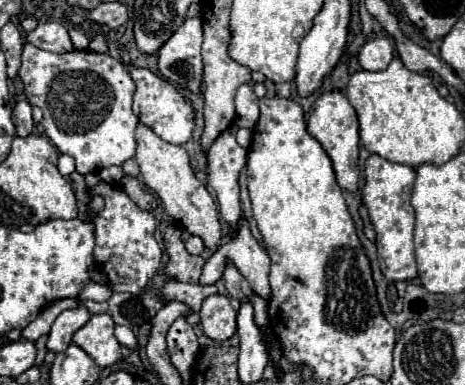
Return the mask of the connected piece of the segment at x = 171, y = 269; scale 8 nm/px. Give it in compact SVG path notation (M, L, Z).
M169 224L163 236L163 244L167 248L169 260L165 264L165 274L177 282L197 284L205 260L201 256L191 256L181 242L181 228L177 224Z

